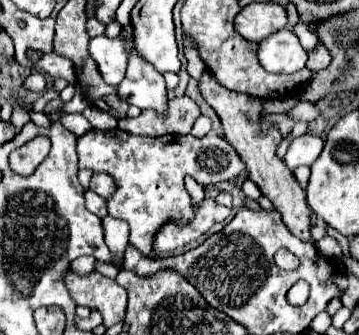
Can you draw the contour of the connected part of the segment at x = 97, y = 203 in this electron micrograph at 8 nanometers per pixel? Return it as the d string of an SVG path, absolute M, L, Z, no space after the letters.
M86 191L86 207L88 207L94 215L98 215L98 217L108 215L108 213L106 213L106 199L102 199L100 195L96 195L96 193L92 193L92 191Z

